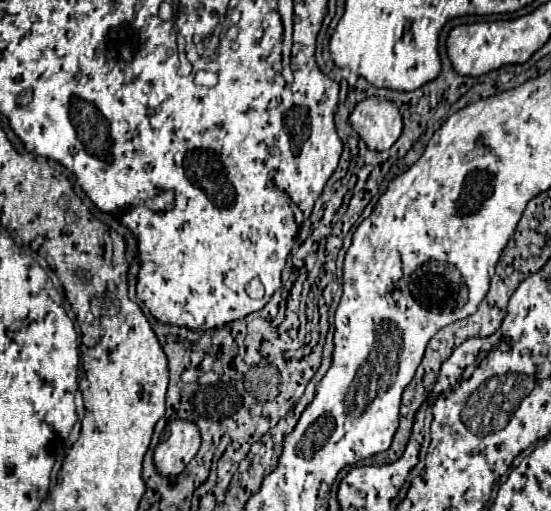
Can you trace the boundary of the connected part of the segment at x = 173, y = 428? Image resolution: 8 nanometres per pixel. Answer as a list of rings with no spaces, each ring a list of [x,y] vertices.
[[[174,420],[164,428],[164,434],[154,450],[154,462],[160,474],[176,476],[196,456],[202,444],[200,428],[190,420]]]

